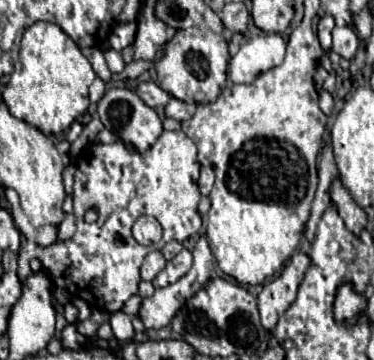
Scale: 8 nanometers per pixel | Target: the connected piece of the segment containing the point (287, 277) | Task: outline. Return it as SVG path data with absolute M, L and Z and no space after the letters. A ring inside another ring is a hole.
M295 252L285 264L281 276L263 286L257 296L257 306L261 324L267 330L275 328L279 316L289 308L289 304L293 304L293 300L297 298L297 288L301 286L301 280L307 270L309 254Z

